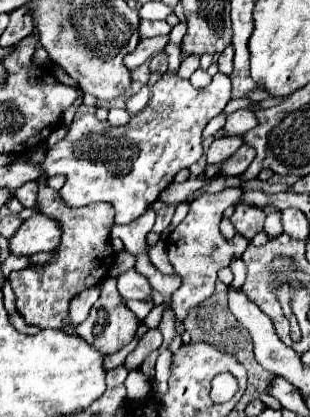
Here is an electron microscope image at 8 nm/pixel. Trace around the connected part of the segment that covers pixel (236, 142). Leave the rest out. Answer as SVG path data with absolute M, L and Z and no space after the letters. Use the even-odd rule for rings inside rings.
M223 137L223 139L215 139L207 151L207 163L209 165L219 165L225 163L229 159L229 155L233 151L237 151L243 145L243 139L239 137Z

